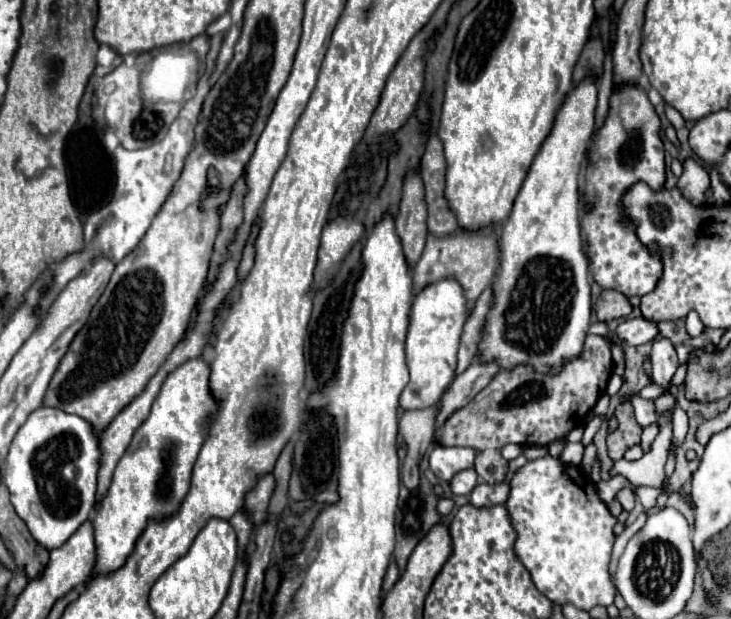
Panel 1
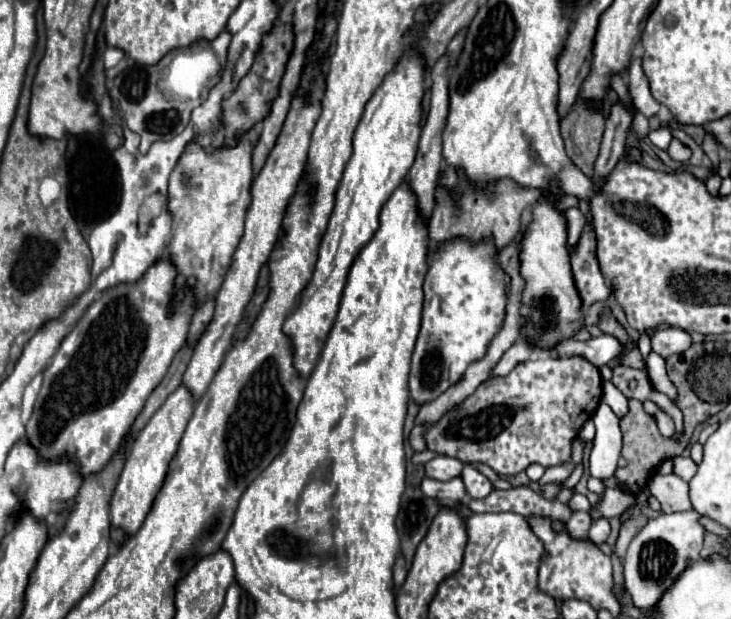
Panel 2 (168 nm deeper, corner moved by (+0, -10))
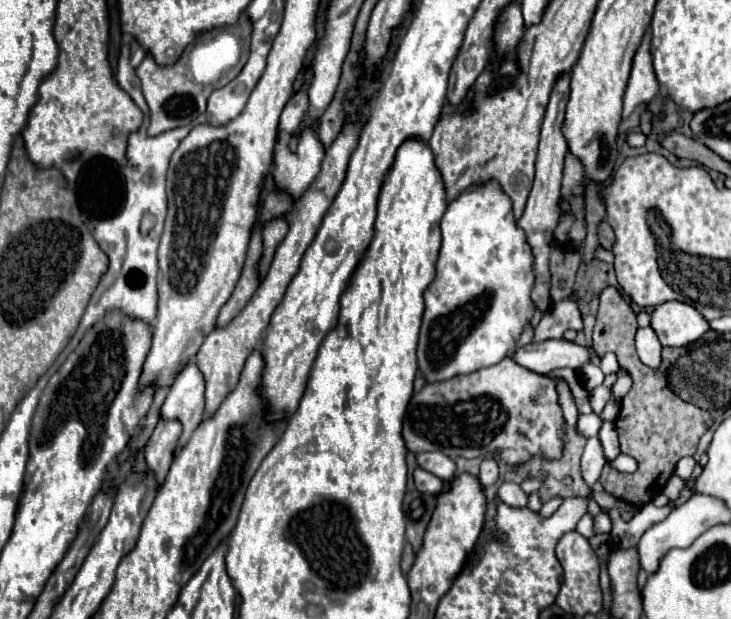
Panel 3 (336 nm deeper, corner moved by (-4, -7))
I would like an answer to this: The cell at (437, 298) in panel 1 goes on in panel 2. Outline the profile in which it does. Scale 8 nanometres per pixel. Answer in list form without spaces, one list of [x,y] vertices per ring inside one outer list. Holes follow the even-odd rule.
[[[451,239],[437,249],[423,285],[425,303],[423,303],[421,331],[415,343],[411,373],[409,373],[409,393],[413,403],[423,405],[427,401],[437,399],[447,387],[451,387],[455,381],[461,379],[461,375],[465,373],[471,361],[481,359],[485,355],[489,341],[493,339],[499,325],[503,323],[507,281],[509,281],[507,275],[497,265],[495,247],[489,243],[471,245],[465,239]]]

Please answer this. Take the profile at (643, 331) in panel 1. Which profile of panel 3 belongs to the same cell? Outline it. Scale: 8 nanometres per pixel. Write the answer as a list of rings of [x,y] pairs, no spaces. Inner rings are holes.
[[[561,338],[561,340],[545,340],[545,342],[533,342],[533,344],[521,346],[513,354],[513,360],[531,372],[547,374],[555,368],[575,370],[581,364],[591,362],[593,354],[595,352],[591,348],[577,346]]]

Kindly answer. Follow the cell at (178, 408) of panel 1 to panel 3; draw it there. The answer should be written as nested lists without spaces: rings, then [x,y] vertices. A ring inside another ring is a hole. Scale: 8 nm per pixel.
[[[159,420],[153,436],[145,444],[145,460],[149,470],[161,484],[169,472],[173,448],[181,434],[181,424],[177,420]]]

